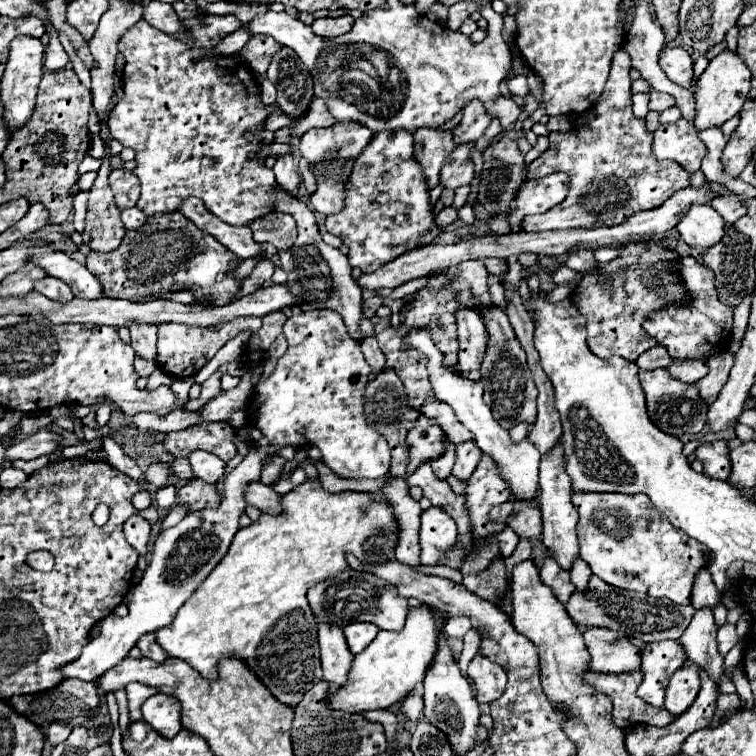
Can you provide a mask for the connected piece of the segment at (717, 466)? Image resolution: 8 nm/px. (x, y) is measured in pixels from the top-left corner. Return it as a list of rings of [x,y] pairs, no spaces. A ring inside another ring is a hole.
[[[722,440],[702,442],[694,450],[694,456],[704,464],[704,474],[708,474],[710,478],[726,480],[730,476],[730,458],[728,458],[726,442]]]

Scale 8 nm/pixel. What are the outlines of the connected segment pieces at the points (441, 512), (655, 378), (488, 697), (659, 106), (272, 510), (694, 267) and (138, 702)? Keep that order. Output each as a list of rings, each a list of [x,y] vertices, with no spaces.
[[[432,506],[422,512],[420,524],[420,562],[422,564],[438,564],[440,558],[456,544],[456,522],[442,506]]]
[[[666,368],[638,370],[638,380],[646,394],[648,416],[662,432],[672,434],[672,436],[690,436],[690,434],[698,434],[704,428],[708,404],[704,408],[704,402],[698,396],[698,390],[694,388],[694,384],[684,384],[684,382],[672,378],[666,372]]]
[[[476,654],[468,666],[468,676],[476,686],[476,700],[490,704],[492,700],[502,696],[506,686],[506,672],[502,666],[490,662],[488,658]]]
[[[650,92],[650,108],[654,108],[656,112],[662,112],[666,108],[674,106],[674,98],[670,98],[670,94],[662,94],[662,92]]]
[[[250,482],[244,488],[244,500],[250,506],[256,506],[262,512],[268,514],[278,514],[280,512],[280,494],[276,494],[270,486],[262,484],[262,482]]]
[[[678,256],[676,260],[664,262],[674,274],[680,276],[682,286],[686,288],[688,302],[680,306],[664,306],[652,312],[642,328],[648,336],[656,338],[672,358],[690,358],[690,360],[706,360],[712,354],[720,354],[726,348],[726,342],[732,334],[734,320],[732,320],[732,306],[724,304],[714,288],[714,272],[700,264],[692,256]]]
[[[130,684],[128,686],[128,708],[130,708],[130,722],[138,722],[142,720],[140,714],[140,706],[144,704],[144,700],[148,700],[150,696],[158,694],[152,686],[146,684]]]

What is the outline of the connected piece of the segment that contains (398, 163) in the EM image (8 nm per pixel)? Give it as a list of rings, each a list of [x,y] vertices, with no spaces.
[[[408,130],[378,132],[354,160],[346,188],[344,208],[326,218],[326,230],[338,236],[348,248],[350,266],[374,272],[410,248],[420,246],[424,234],[434,230],[432,204],[426,190],[422,166],[412,158]]]

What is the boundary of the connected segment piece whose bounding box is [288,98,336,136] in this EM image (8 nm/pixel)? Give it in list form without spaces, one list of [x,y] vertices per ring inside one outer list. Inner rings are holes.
[[[312,98],[308,110],[298,116],[298,118],[292,118],[290,122],[290,132],[294,136],[302,136],[306,130],[312,130],[312,128],[324,128],[324,126],[332,126],[336,120],[332,118],[332,114],[326,110],[326,102],[322,102],[322,98]]]

